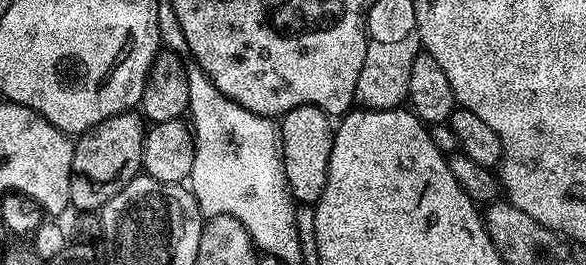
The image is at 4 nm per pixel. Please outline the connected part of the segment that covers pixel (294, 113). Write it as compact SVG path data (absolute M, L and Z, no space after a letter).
M318 106L291 108L280 115L281 159L294 202L316 204L323 196L323 188L327 184L327 168L331 164L334 129L330 115Z

